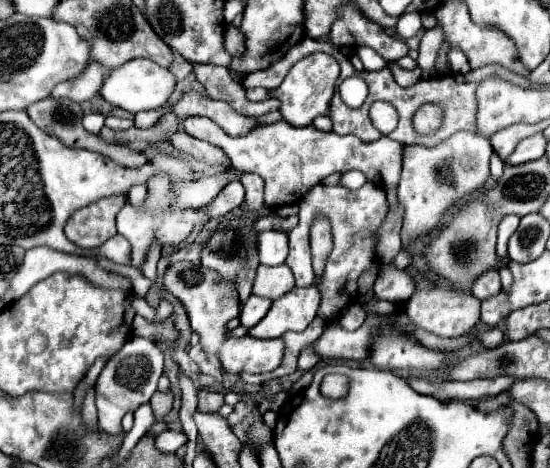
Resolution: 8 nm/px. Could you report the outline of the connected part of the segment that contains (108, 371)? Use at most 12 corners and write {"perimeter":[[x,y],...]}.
{"perimeter":[[126,340],[100,372],[98,424],[122,432],[126,412],[150,402],[164,370],[158,346]]}

